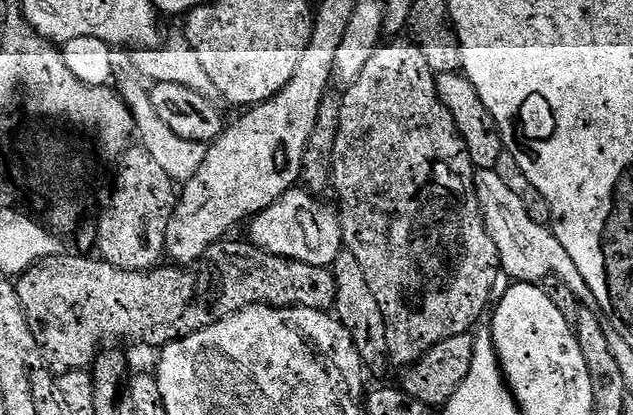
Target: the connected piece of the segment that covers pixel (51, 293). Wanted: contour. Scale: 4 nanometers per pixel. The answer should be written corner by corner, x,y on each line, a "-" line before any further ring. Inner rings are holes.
223,239
208,247
195,265
170,269
158,267
144,273
129,273
112,267
112,263
107,261
93,256
90,258
90,255
49,257
33,265
17,278
16,288
26,322
42,349
47,366
55,374
90,369
105,341
126,340
134,345
151,345
154,351
158,351
164,345
171,345
204,327
212,327
212,323
220,323
220,319
253,305
275,305
277,309
333,310
338,284
329,268
321,269
272,255
246,239
230,240

